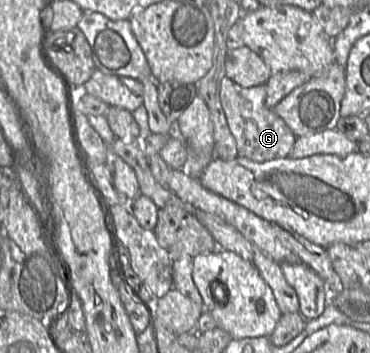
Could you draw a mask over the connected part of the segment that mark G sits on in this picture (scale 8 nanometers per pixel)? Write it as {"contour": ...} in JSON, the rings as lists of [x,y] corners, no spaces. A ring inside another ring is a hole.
{"contour":[[[224,77],[221,81],[219,94],[229,129],[236,141],[239,156],[255,162],[289,157],[297,137],[273,109],[265,106],[265,84],[245,88]]]}

